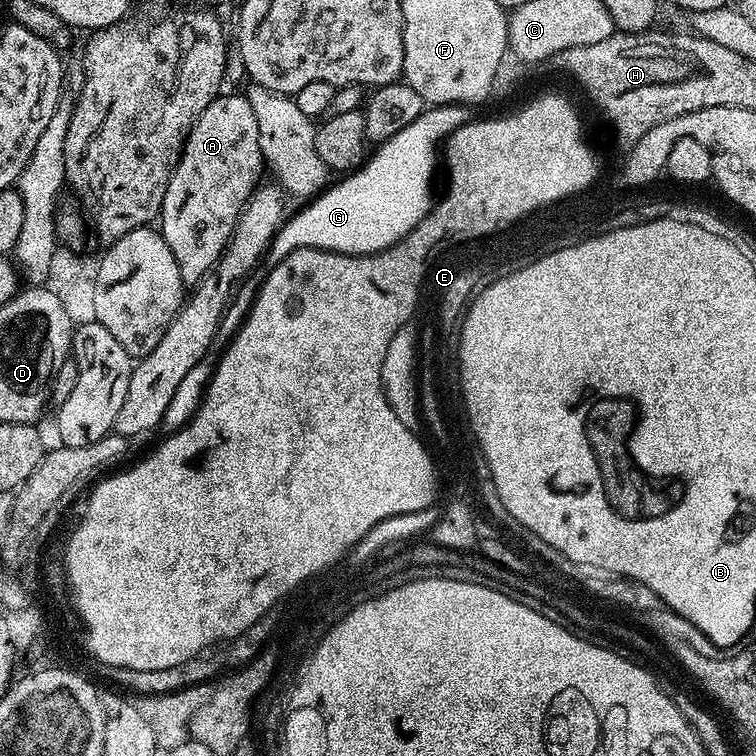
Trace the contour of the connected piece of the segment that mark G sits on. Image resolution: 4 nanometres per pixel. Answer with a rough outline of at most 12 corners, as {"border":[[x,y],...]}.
{"border":[[464,104],[425,107],[283,221],[306,248],[396,244],[434,203]]}

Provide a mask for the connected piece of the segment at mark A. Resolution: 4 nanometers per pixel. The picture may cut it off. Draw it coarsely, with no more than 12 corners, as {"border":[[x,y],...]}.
{"border":[[244,94],[190,130],[158,217],[195,286],[266,165]]}

